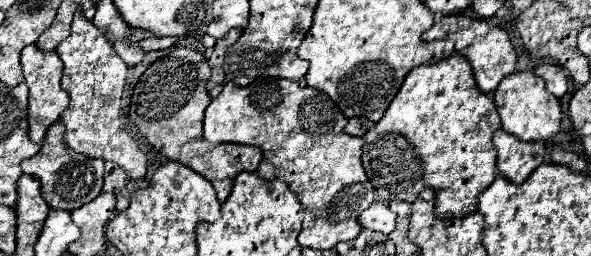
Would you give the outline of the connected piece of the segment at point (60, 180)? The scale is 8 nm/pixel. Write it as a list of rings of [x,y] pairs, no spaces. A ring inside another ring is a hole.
[[[61,122],[51,124],[43,142],[41,142],[41,150],[35,156],[31,156],[29,160],[23,160],[21,168],[25,174],[39,178],[41,196],[45,198],[45,202],[51,208],[75,210],[75,208],[81,208],[83,204],[91,202],[101,192],[101,188],[103,188],[103,160],[87,158],[87,156],[77,154],[71,148],[67,148],[67,144],[63,142],[63,132],[65,132],[65,128]]]

